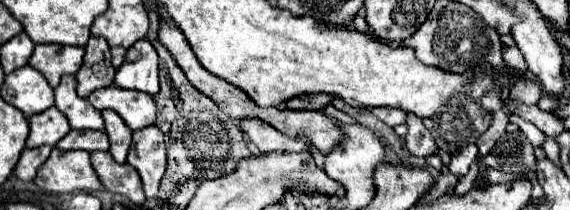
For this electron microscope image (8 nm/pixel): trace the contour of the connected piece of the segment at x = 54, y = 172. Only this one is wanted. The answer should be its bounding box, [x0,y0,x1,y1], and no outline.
[34,149,102,193]

